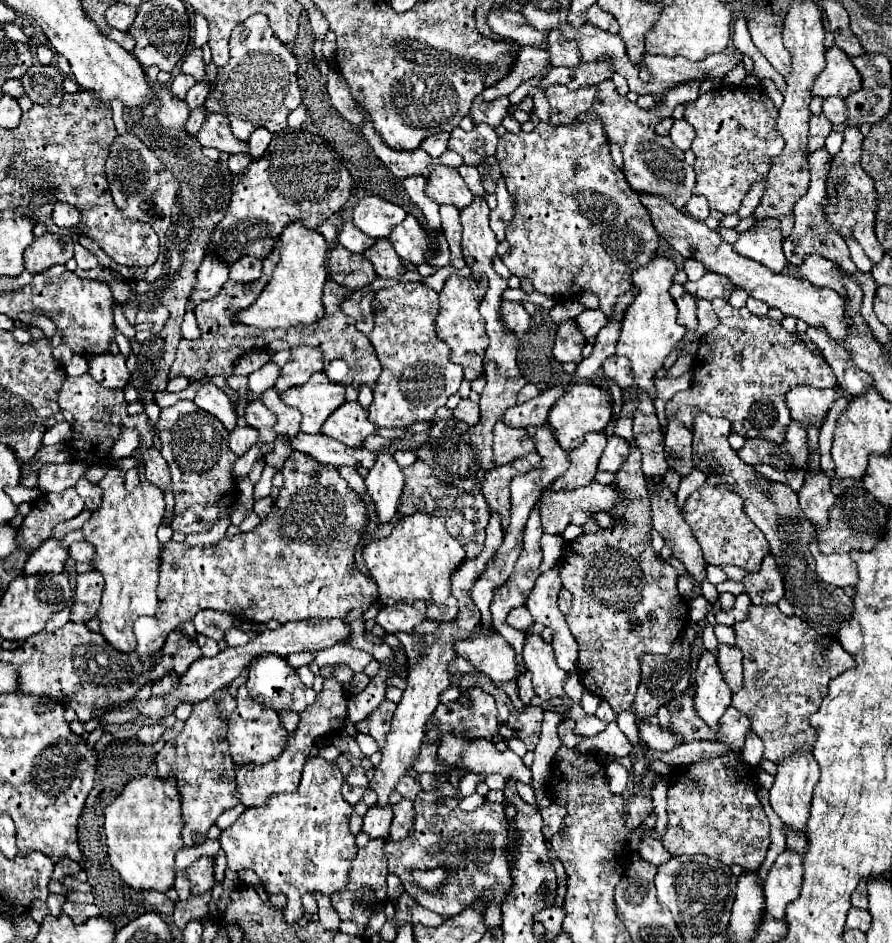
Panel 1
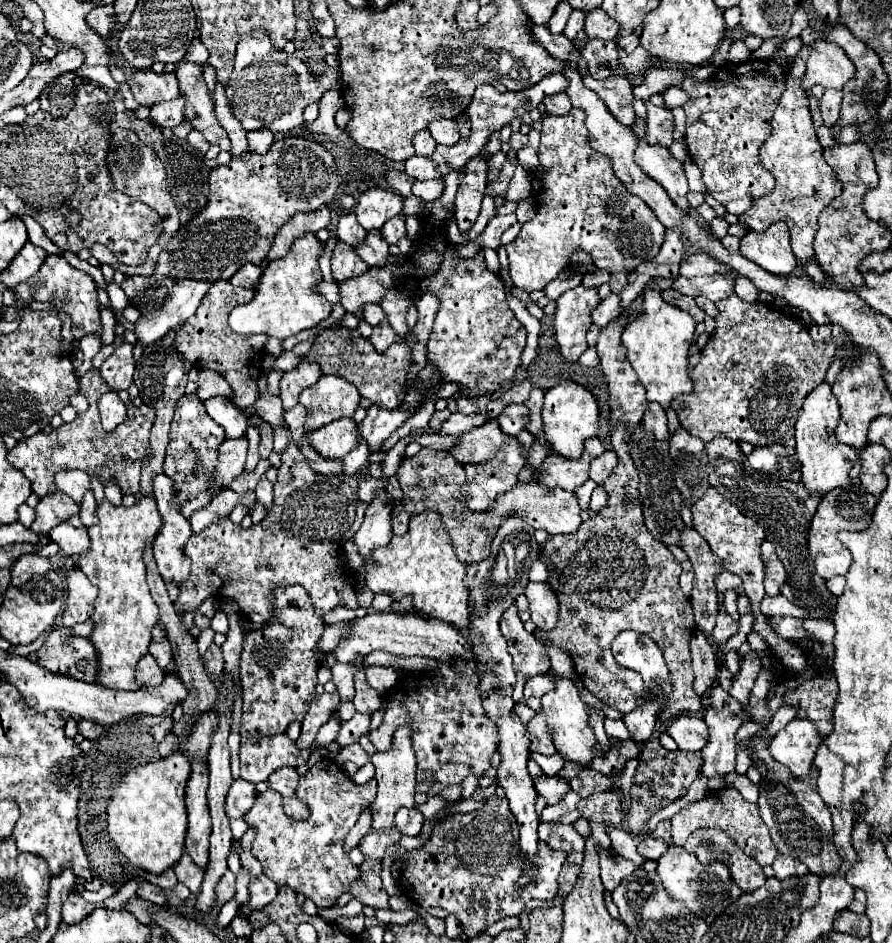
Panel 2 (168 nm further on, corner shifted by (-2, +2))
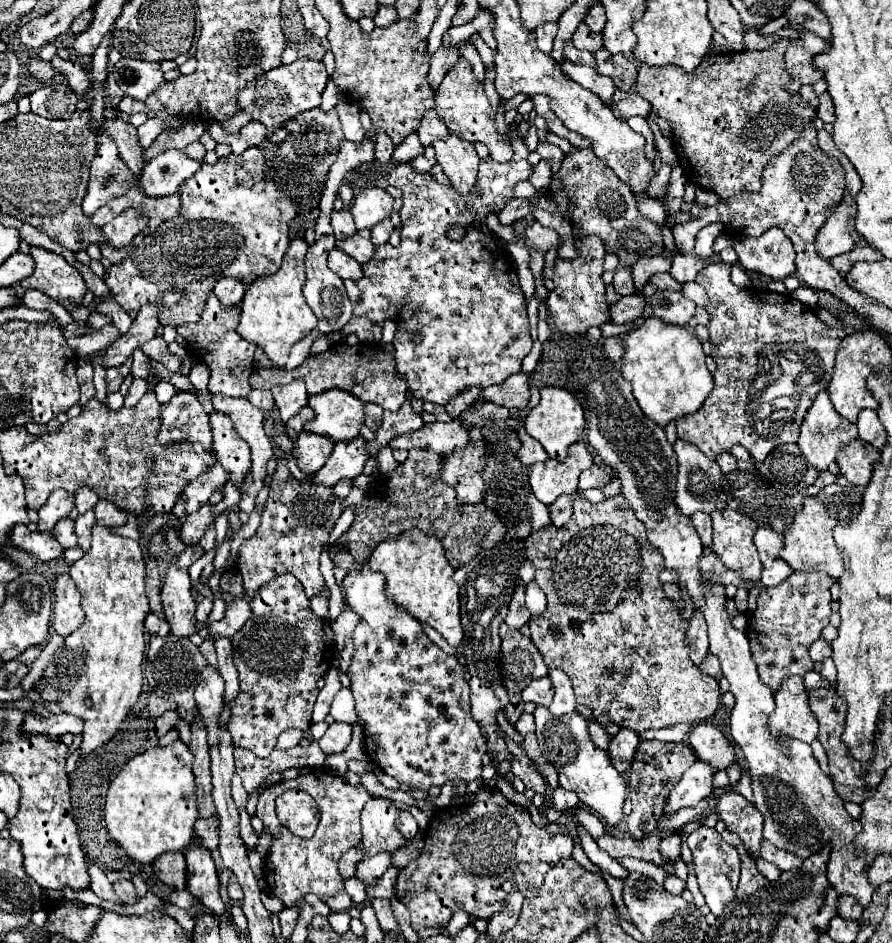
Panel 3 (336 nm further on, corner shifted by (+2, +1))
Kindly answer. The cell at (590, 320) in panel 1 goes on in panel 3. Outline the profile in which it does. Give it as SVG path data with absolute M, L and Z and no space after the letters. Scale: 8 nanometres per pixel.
M639 295L621 297L615 305L609 307L609 321L613 325L629 323L629 321L633 321L633 319L643 315L643 307L645 307L645 299L639 297Z

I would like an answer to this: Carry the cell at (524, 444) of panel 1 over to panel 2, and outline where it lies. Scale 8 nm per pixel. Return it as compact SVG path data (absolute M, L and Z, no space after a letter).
M489 418L483 426L471 428L469 432L461 434L457 438L457 444L449 448L451 456L459 462L485 462L495 458L495 450L507 440L507 434L499 430L499 424L495 418Z

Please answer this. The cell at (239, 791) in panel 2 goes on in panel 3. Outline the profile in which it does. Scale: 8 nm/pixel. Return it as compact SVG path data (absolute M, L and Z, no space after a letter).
M215 815L215 817L207 817L207 819L197 819L195 821L195 837L209 851L217 849L217 845L219 845L219 817Z

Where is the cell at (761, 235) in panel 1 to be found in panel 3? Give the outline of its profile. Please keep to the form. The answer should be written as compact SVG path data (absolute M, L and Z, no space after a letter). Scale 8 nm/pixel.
M767 229L761 237L737 237L733 247L747 271L785 279L795 273L795 249L781 229Z

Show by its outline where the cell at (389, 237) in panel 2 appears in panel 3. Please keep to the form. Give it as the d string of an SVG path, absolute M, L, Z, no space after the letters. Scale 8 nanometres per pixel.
M385 219L385 221L377 223L375 229L371 229L371 241L373 241L373 245L385 245L389 241L393 229L395 227L393 227L391 219Z

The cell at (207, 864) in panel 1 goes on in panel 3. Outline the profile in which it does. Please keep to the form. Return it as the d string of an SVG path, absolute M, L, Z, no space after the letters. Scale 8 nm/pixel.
M163 853L159 859L155 859L153 869L165 885L175 889L187 887L187 865L183 853Z

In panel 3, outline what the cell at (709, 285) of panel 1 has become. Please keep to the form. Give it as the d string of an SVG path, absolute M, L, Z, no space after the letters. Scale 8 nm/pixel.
M659 273L659 275L655 275L655 279L651 277L651 283L663 291L683 291L683 287L685 287L683 283L675 283L671 273Z

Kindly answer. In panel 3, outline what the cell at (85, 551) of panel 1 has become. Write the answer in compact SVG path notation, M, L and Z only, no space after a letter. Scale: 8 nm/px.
M61 519L55 527L53 527L53 537L59 541L59 545L63 545L63 549L71 549L77 547L77 537L75 537L75 529L73 529L73 521L71 519Z

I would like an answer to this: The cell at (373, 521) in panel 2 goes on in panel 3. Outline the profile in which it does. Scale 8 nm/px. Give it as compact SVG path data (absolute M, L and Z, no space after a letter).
M355 559L355 563L359 565L359 569L351 569L349 575L345 577L343 581L343 589L345 589L345 601L347 605L357 613L361 615L361 623L355 627L353 631L353 643L355 643L355 655L353 655L353 661L351 661L351 667L349 667L349 677L351 677L351 691L353 691L353 697L355 697L355 711L357 715L365 721L365 751L371 759L371 763L375 763L377 767L381 767L387 775L395 777L399 783L407 783L415 789L421 789L421 791L429 791L433 785L441 787L445 781L451 781L451 779L463 779L463 781L475 781L481 777L481 757L483 753L487 751L485 743L483 743L483 737L479 733L479 727L473 723L471 719L471 713L469 713L469 683L465 681L466 668L457 661L455 655L447 655L443 653L421 629L419 621L407 613L403 607L391 603L385 595L383 595L383 589L385 589L385 577L381 573L375 573L369 569L369 559Z

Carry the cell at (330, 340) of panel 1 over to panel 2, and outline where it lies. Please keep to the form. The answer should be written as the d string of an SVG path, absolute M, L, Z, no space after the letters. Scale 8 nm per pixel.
M335 328L325 330L315 340L311 352L307 354L309 362L319 364L323 374L337 374L345 378L347 382L355 384L359 394L363 398L369 398L373 404L395 410L403 402L407 372L411 368L411 350L405 346L405 342L395 342L395 346L387 348L387 352L377 354L373 344L359 334L359 330L347 330L347 328Z

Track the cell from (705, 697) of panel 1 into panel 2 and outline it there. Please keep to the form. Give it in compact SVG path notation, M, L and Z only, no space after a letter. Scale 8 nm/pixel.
M713 686L705 694L707 698L707 712L705 712L705 722L709 726L709 744L703 748L703 766L701 774L705 778L715 778L715 776L725 776L735 770L735 732L743 724L743 706L721 686Z

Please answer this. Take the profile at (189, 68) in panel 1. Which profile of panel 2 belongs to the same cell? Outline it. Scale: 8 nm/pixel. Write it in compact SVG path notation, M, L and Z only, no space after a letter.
M183 62L177 70L175 76L179 80L181 92L187 96L185 102L185 118L197 128L209 144L217 144L221 150L231 150L231 142L227 138L227 132L219 126L215 118L215 108L211 102L211 94L207 90L207 84L203 80L203 70L199 64Z

